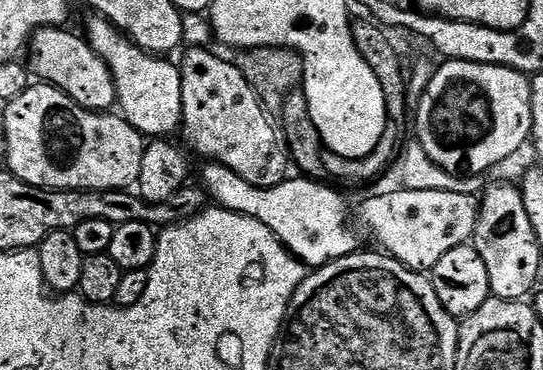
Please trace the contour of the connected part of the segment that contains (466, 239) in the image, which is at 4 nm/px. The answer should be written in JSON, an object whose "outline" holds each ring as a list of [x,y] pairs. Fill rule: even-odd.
{"outline":[[[396,189],[365,200],[359,211],[359,223],[380,243],[378,246],[398,263],[411,271],[430,273],[437,261],[449,253],[449,249],[457,249],[472,242],[479,204],[480,200],[469,193]]]}

